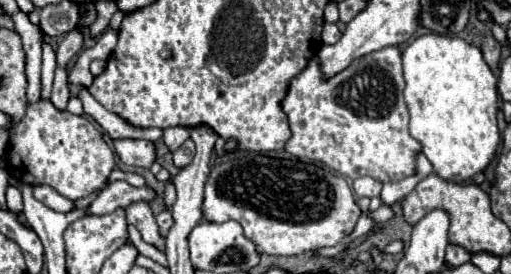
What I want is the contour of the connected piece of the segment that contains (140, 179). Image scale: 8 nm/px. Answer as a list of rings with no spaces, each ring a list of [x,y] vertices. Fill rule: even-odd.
[[[115,171],[115,179],[123,179],[127,183],[131,183],[133,187],[143,187],[145,185],[145,177],[139,175],[139,173],[121,173],[121,171]]]

